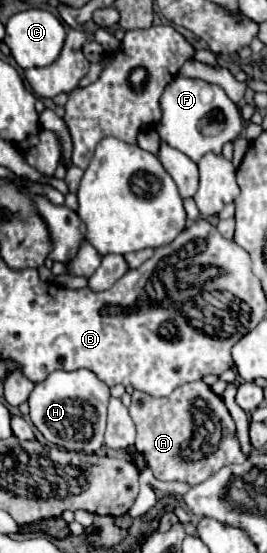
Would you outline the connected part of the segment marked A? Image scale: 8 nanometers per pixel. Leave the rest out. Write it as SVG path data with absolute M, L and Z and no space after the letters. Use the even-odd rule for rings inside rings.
M203 381L187 383L175 389L169 397L161 399L133 391L129 415L137 427L135 449L145 457L149 469L161 481L197 485L209 479L221 467L240 464L247 459L235 437L235 421L231 419L223 399L215 395L213 389ZM205 409L209 411L207 415ZM213 433L217 433L219 439L211 443ZM211 447L215 447L213 453Z

